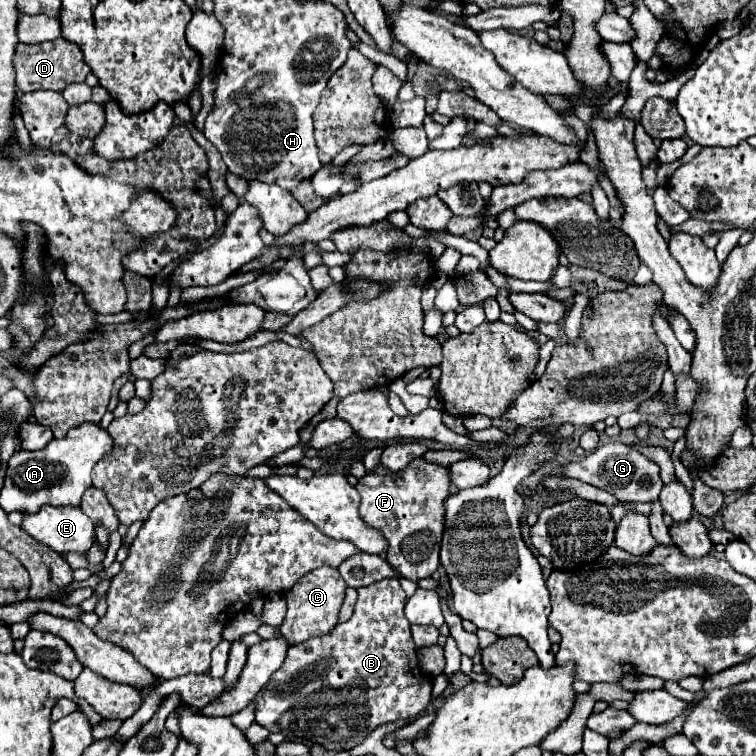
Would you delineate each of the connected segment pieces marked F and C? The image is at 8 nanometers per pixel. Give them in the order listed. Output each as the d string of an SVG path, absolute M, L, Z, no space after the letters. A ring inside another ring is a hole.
M414 458L398 472L380 464L356 484L362 496L360 514L364 522L386 536L390 544L386 560L408 580L416 582L420 578L428 578L440 566L438 554L444 534L444 502L452 494L450 486L450 468L424 458Z
M322 566L322 568L316 568L314 572L308 572L298 580L298 584L290 588L290 592L286 592L288 612L280 626L282 636L288 640L289 645L294 646L308 638L328 634L338 622L338 612L342 608L344 596L346 596L346 582L336 568Z

